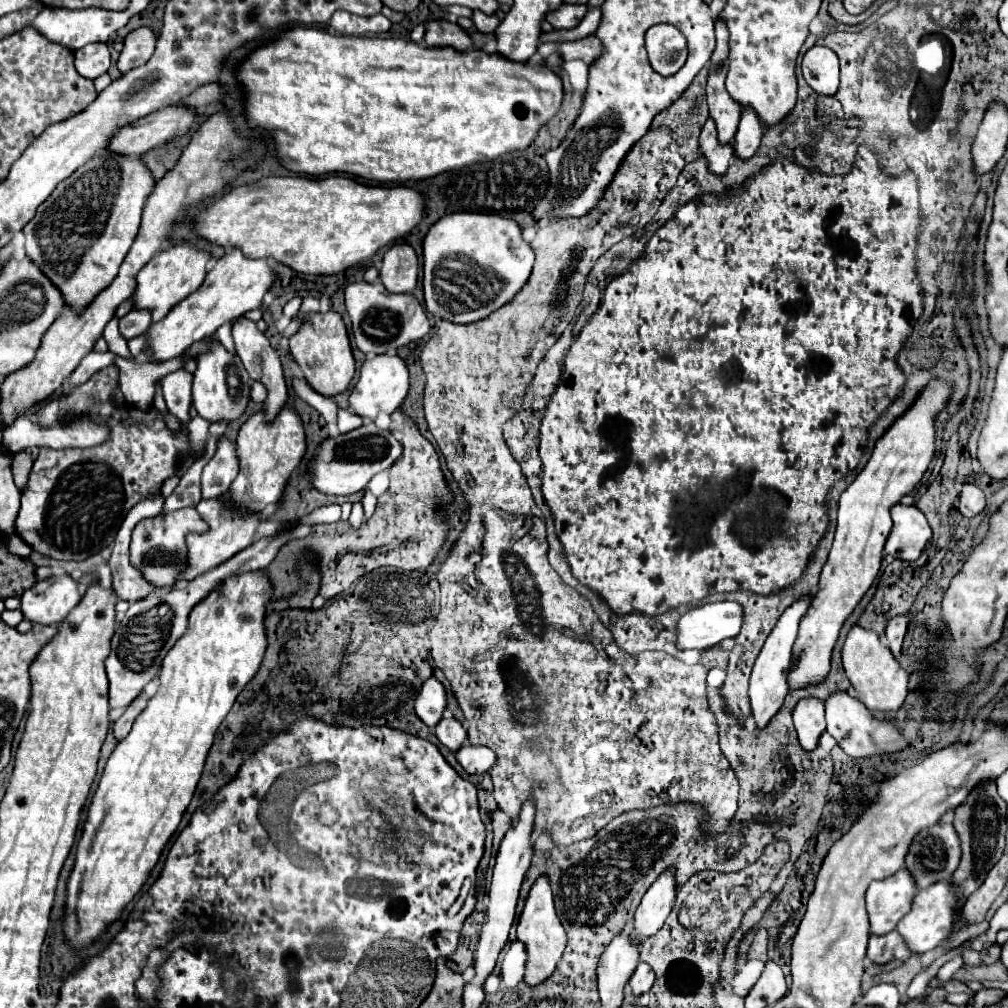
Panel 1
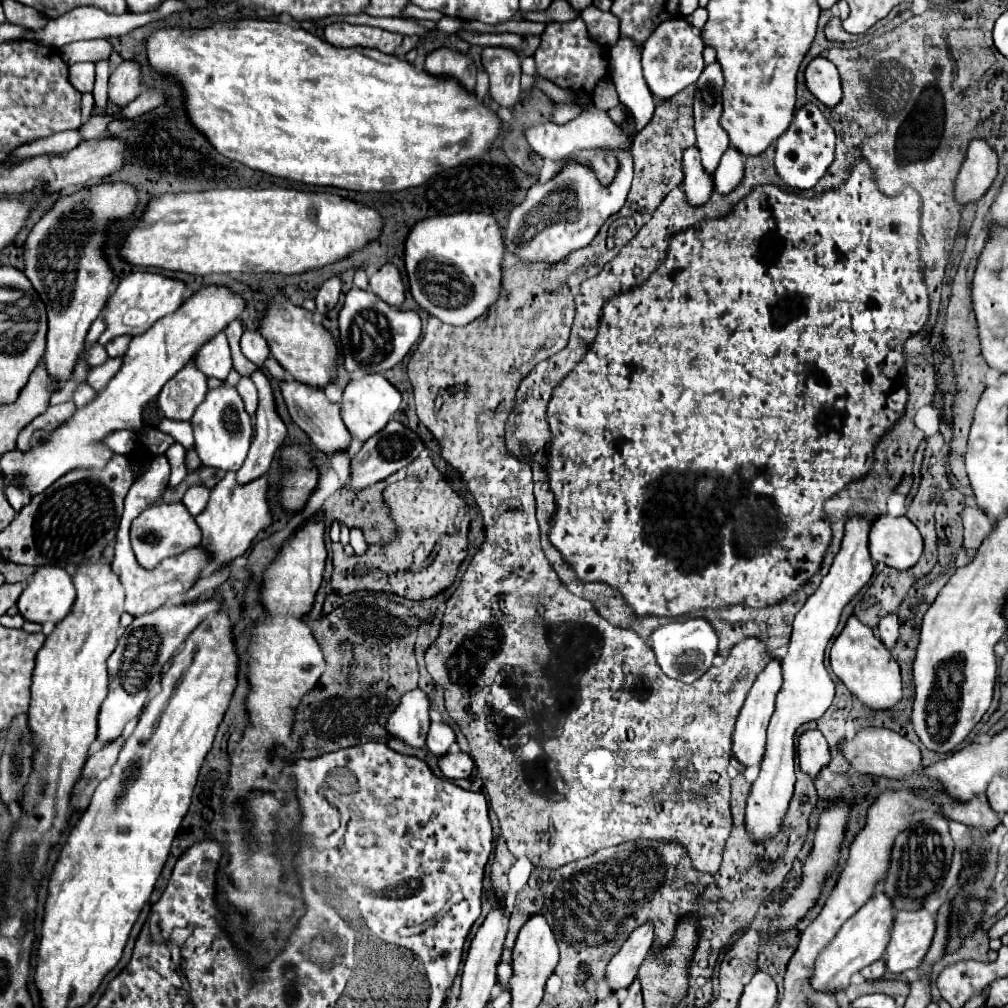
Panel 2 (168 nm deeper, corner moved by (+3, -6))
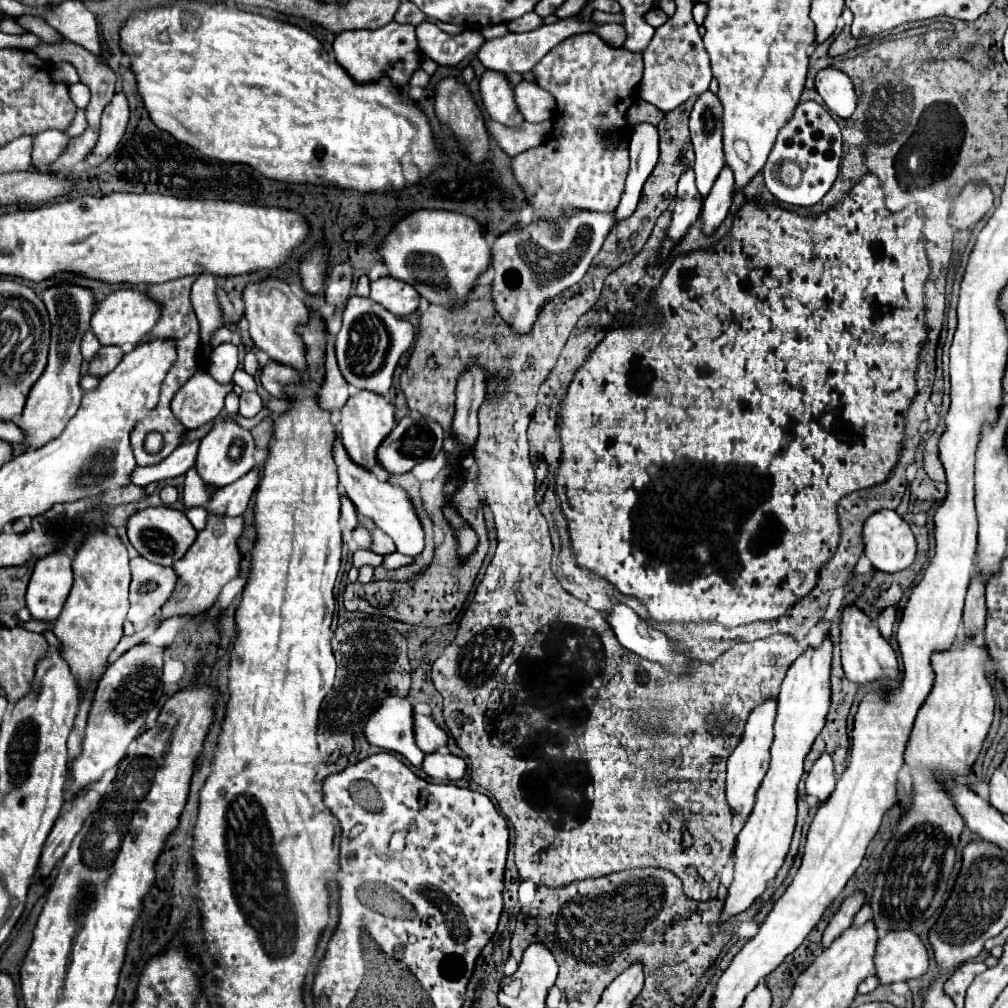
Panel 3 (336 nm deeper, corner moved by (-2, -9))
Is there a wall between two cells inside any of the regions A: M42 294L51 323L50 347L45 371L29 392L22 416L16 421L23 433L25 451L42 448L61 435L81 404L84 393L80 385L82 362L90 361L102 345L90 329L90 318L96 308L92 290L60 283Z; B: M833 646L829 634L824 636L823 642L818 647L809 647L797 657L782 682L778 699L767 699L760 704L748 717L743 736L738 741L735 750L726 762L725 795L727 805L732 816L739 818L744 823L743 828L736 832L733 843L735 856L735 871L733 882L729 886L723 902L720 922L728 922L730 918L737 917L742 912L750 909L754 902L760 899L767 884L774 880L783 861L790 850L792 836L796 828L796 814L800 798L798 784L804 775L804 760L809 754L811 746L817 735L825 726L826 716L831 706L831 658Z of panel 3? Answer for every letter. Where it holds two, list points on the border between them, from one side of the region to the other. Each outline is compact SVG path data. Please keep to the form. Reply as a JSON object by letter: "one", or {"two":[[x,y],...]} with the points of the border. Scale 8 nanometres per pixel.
{"A":{"two":[[89,329],[82,334],[80,339],[79,350],[84,359]]},"B":{"two":[[777,700],[768,766],[756,789],[750,814],[744,822]]}}

